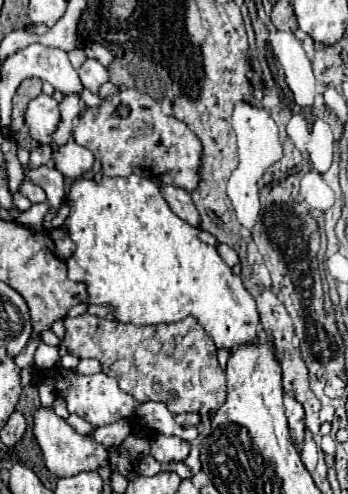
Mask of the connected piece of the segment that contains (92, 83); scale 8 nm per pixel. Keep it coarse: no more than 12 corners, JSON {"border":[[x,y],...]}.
{"border":[[87,58],[79,68],[85,88],[97,94],[109,80],[99,60]]}

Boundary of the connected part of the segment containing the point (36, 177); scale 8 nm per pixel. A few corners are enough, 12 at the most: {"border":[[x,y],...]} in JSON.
{"border":[[41,166],[25,172],[37,182],[49,200],[45,228],[65,198],[63,174]]}

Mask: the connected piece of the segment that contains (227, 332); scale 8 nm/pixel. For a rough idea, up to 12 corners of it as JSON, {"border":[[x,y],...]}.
{"border":[[77,178],[69,280],[113,320],[259,330],[243,280],[155,182]]}

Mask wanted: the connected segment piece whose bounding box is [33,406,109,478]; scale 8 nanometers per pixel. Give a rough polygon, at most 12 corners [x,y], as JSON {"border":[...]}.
{"border":[[49,408],[33,434],[45,466],[63,478],[109,466],[109,452]]}

